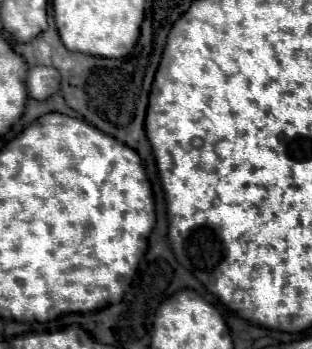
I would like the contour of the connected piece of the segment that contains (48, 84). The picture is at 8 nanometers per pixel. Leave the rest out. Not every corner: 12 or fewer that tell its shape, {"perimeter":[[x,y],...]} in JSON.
{"perimeter":[[33,66],[27,90],[33,100],[47,100],[59,90],[59,72]]}

